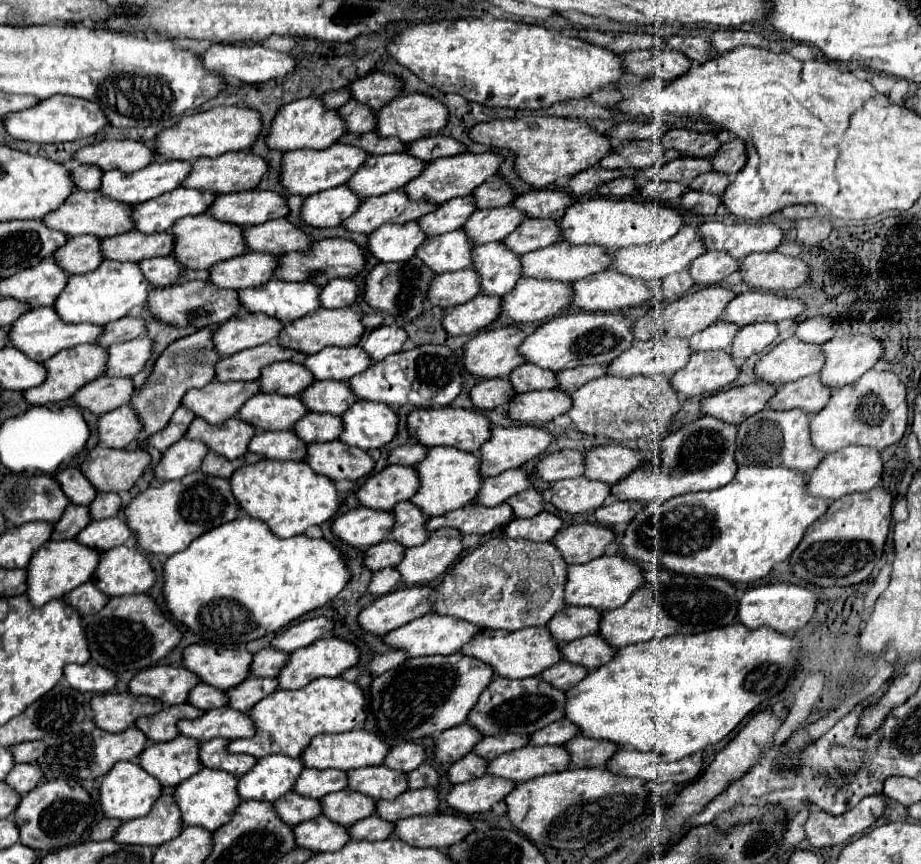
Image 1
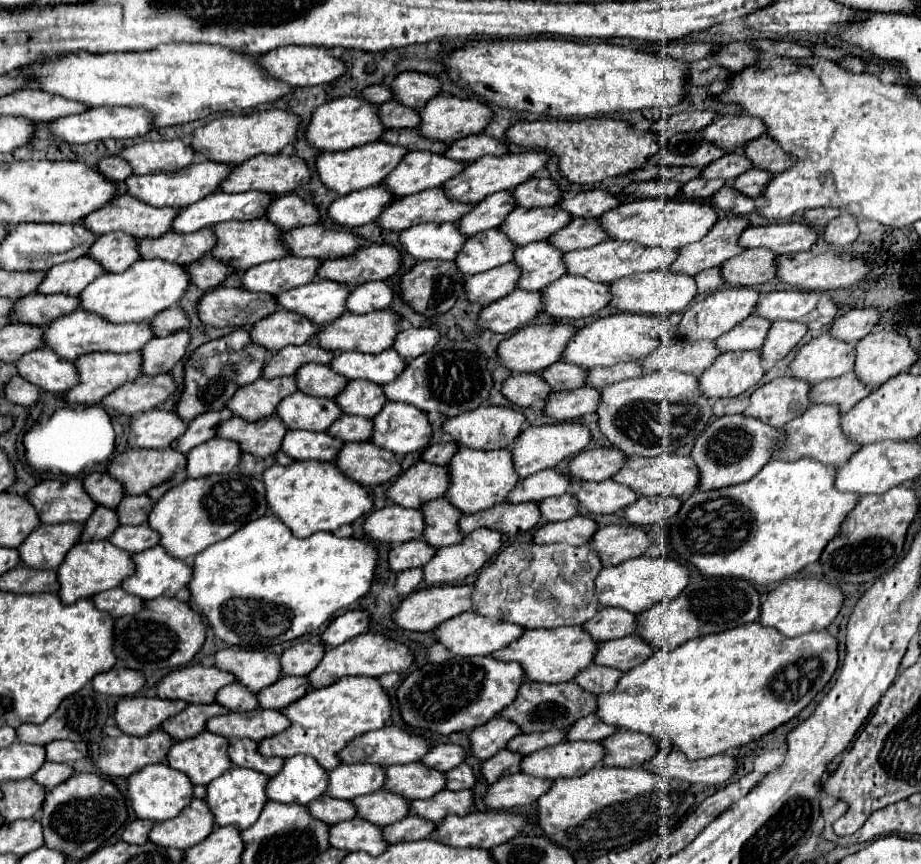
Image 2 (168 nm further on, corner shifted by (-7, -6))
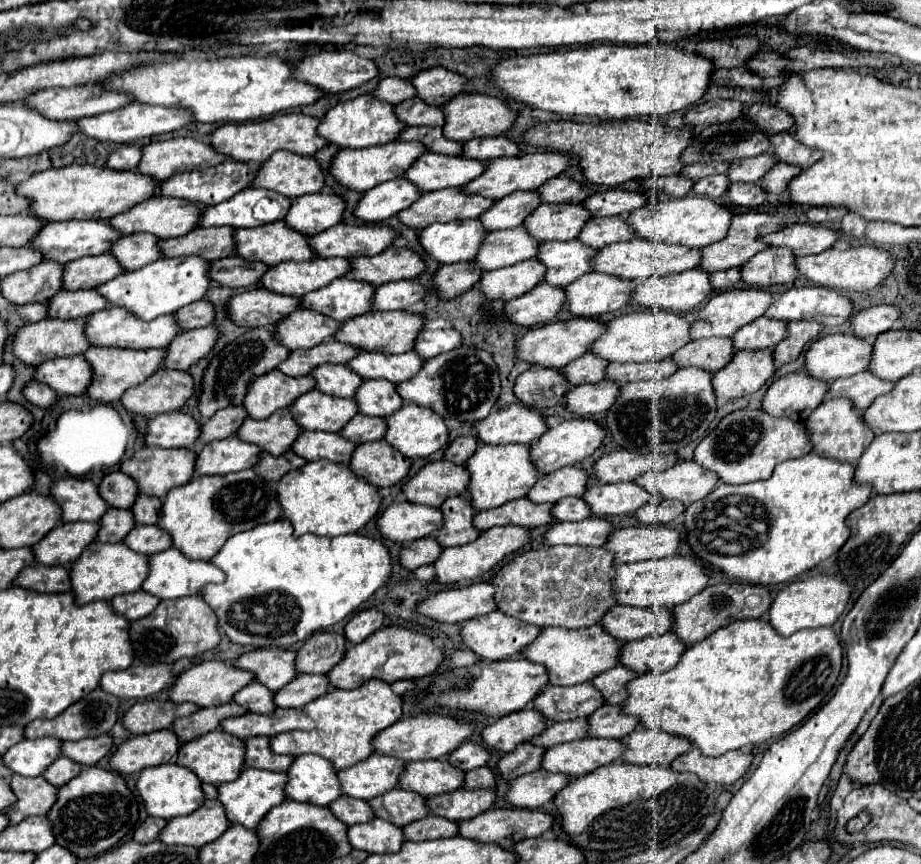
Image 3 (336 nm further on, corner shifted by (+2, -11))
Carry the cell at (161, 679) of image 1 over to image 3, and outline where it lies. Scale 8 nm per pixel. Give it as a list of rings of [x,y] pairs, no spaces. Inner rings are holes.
[[[202,662],[186,672],[182,672],[172,688],[168,690],[168,700],[172,702],[190,702],[190,700],[206,700],[192,702],[198,708],[226,704],[224,698],[232,698],[234,692],[250,684],[254,676],[246,670],[236,670],[232,664],[224,662]]]

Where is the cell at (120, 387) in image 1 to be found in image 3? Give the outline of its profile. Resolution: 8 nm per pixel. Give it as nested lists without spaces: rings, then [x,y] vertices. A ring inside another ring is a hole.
[[[160,370],[146,378],[142,384],[128,388],[120,402],[126,410],[140,416],[156,416],[172,410],[180,410],[192,396],[194,382],[186,372]]]

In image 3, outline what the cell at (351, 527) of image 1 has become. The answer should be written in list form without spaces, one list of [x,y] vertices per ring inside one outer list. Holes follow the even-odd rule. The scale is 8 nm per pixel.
[[[394,502],[378,518],[378,532],[392,542],[408,544],[424,536],[434,536],[442,522],[440,510],[412,504],[412,502]]]

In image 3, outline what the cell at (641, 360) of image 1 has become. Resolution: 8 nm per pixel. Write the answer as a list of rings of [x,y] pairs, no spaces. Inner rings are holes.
[[[700,338],[674,352],[672,362],[678,368],[694,366],[706,372],[718,372],[720,368],[724,368],[724,364],[728,364],[732,352],[734,348],[730,338]]]

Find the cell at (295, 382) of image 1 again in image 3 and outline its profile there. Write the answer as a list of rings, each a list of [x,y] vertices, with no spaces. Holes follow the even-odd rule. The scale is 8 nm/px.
[[[322,364],[320,368],[314,368],[310,376],[316,380],[314,388],[318,392],[336,398],[352,398],[356,388],[362,384],[360,376],[354,376],[348,368],[336,364]]]

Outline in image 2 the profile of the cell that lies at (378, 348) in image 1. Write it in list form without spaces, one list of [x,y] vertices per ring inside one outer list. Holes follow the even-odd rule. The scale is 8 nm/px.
[[[411,327],[407,331],[401,331],[395,339],[395,349],[403,359],[415,359],[417,355],[423,355],[425,351],[433,349],[441,339],[441,333],[433,327]]]

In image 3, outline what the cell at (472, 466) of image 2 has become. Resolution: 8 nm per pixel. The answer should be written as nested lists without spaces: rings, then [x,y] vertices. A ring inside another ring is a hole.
[[[480,444],[476,452],[464,462],[464,468],[470,472],[470,484],[468,490],[464,490],[462,496],[470,498],[470,504],[476,512],[498,508],[510,500],[524,498],[528,488],[540,478],[540,474],[532,468],[528,446],[520,444],[508,444],[508,446],[486,446]]]

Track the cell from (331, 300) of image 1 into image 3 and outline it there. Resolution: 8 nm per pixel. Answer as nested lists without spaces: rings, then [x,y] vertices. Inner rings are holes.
[[[398,280],[386,282],[374,290],[372,310],[404,310],[406,306],[420,302],[426,296],[428,288],[420,286],[414,280]]]

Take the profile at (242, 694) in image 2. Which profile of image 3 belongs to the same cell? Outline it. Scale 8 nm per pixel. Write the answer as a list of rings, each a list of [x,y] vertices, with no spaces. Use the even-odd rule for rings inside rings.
[[[250,682],[248,686],[244,686],[242,690],[238,690],[234,694],[234,702],[240,706],[246,706],[248,712],[256,712],[256,714],[268,714],[272,712],[276,706],[272,704],[272,694],[268,688],[264,688],[260,682]]]

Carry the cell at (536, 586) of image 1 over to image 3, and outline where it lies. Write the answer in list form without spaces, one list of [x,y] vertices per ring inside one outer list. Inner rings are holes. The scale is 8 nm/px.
[[[552,546],[552,548],[540,548],[540,550],[530,550],[530,552],[522,552],[518,556],[514,556],[512,560],[508,560],[504,566],[500,566],[500,570],[496,572],[492,584],[494,584],[494,602],[498,606],[498,610],[502,610],[504,614],[528,624],[528,622],[544,622],[544,626],[538,628],[546,628],[546,626],[562,626],[562,628],[584,628],[582,622],[578,624],[576,620],[598,620],[616,604],[612,600],[612,572],[614,572],[614,564],[612,564],[614,556],[612,552],[608,552],[606,548],[590,548],[590,546]]]

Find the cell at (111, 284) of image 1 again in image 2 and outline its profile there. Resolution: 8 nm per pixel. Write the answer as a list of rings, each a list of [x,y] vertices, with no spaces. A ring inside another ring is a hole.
[[[139,259],[123,273],[103,273],[79,297],[85,311],[93,311],[111,323],[151,321],[153,315],[179,303],[187,291],[191,275],[185,265],[169,263],[163,259]]]

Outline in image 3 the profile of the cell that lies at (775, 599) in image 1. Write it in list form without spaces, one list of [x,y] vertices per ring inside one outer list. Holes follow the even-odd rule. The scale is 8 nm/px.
[[[808,576],[784,586],[768,610],[768,622],[780,636],[792,636],[804,628],[832,626],[844,612],[850,598],[850,586],[840,576]]]

